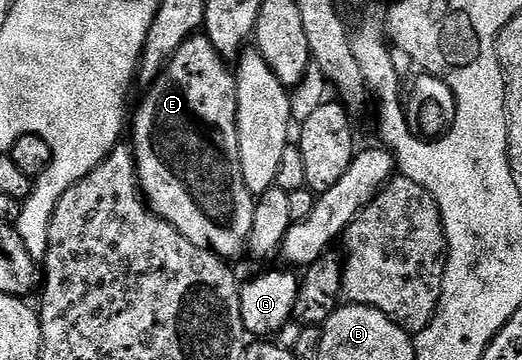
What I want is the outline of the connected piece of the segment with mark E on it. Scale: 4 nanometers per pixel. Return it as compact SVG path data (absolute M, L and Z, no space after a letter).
M203 33L193 34L182 44L182 48L178 48L178 52L174 52L174 56L169 60L164 73L158 76L156 83L147 87L145 94L148 95L141 100L140 107L136 110L136 119L133 122L131 119L130 122L130 134L132 130L130 142L136 156L136 175L140 178L140 193L143 194L148 208L159 218L166 220L174 228L178 228L178 232L186 236L190 244L217 254L219 258L233 260L232 258L238 257L243 250L245 253L246 243L254 228L257 199L248 190L246 180L243 179L242 160L239 156L239 106L236 103L236 76L230 68L228 71L228 66L229 63L216 51L214 44Z

